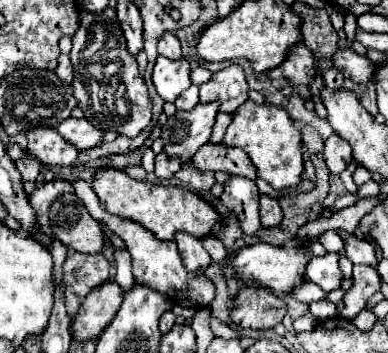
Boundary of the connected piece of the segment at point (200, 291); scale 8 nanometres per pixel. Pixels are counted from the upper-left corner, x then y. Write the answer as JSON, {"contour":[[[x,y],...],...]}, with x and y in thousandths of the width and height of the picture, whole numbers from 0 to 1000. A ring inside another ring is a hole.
{"contour":[[[193,510],[188,516],[193,527],[193,550],[204,567],[214,567],[214,578],[224,584],[229,606],[265,629],[296,669],[307,669],[338,731],[343,731],[343,788],[353,793],[353,805],[374,805],[384,816],[405,816],[415,833],[436,839],[446,856],[456,856],[461,844],[487,844],[487,856],[503,867],[503,873],[528,873],[528,867],[544,867],[549,844],[554,844],[554,810],[539,788],[503,788],[497,776],[487,776],[477,765],[477,754],[466,748],[466,725],[456,725],[456,697],[446,686],[425,686],[425,680],[410,680],[394,657],[384,657],[379,646],[369,646],[358,629],[343,629],[343,623],[327,623],[327,618],[302,618],[302,612],[286,612],[276,595],[260,589],[260,578],[250,572],[250,550],[240,544],[235,521],[219,516],[219,510]]]}

